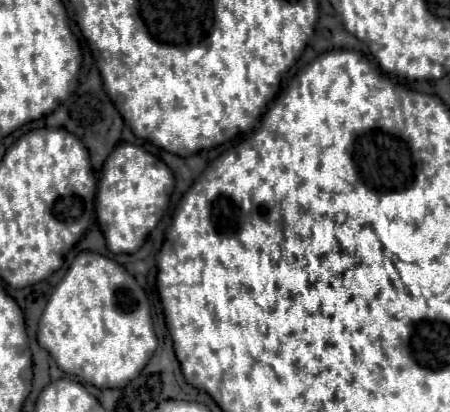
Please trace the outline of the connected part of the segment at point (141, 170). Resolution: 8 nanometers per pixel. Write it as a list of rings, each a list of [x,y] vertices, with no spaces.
[[[125,142],[119,144],[103,164],[103,178],[99,182],[99,192],[97,192],[97,222],[103,230],[103,236],[107,240],[109,250],[113,254],[123,254],[123,252],[133,254],[133,252],[137,252],[145,244],[149,232],[161,220],[161,212],[165,210],[171,192],[173,192],[173,174],[163,160],[155,158],[153,154],[149,154],[141,146],[125,144]]]

